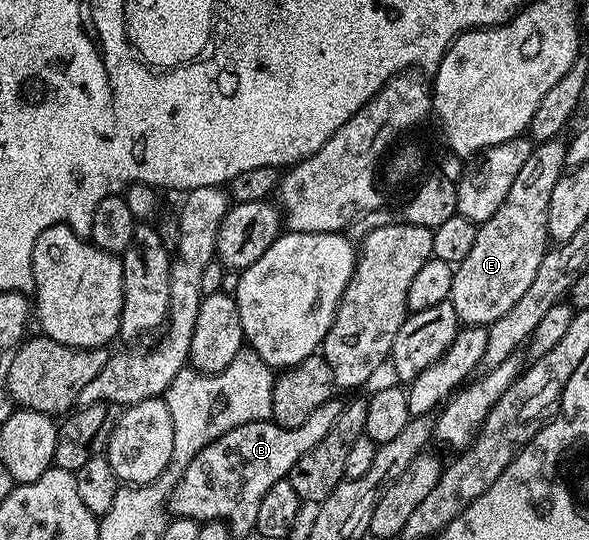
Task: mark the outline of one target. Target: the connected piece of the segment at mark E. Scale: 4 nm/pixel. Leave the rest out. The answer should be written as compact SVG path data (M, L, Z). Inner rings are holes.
M559 137L544 139L536 146L539 148L531 151L501 209L478 224L477 241L473 241L469 257L454 268L449 302L464 324L490 325L505 317L525 297L529 285L533 285L533 277L537 277L537 269L541 269L541 261L549 250L549 197L553 197L553 189L567 167L567 143L561 140Z

